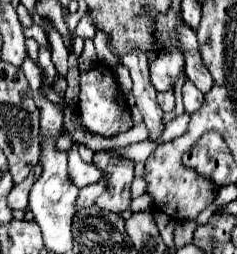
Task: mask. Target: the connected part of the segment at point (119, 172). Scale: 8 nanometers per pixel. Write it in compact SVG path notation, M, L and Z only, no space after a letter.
M97 151L93 163L103 169L105 177L111 177L111 189L99 197L101 209L123 213L131 205L131 181L133 181L133 161L117 159L115 151Z

